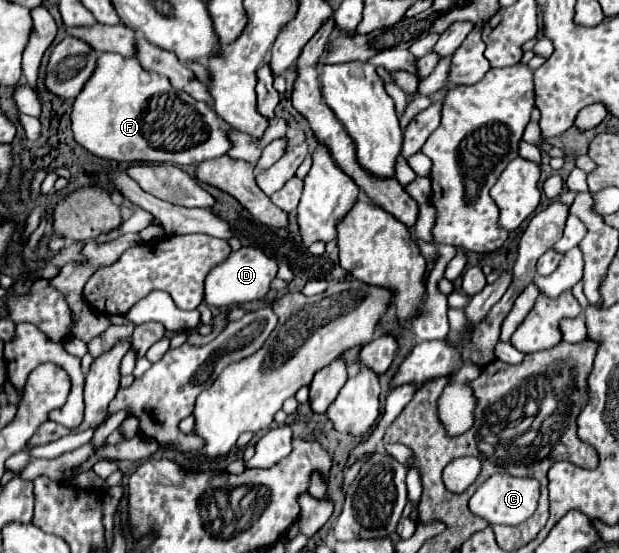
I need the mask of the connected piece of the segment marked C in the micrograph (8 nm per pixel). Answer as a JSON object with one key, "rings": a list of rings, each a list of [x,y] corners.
{"rings":[[[495,474],[489,480],[485,480],[481,484],[481,488],[471,496],[469,500],[469,508],[473,514],[481,516],[483,520],[489,522],[489,526],[493,528],[495,524],[521,524],[523,520],[527,520],[535,508],[537,508],[537,500],[539,500],[539,484],[533,478],[517,478],[511,474]]]}

